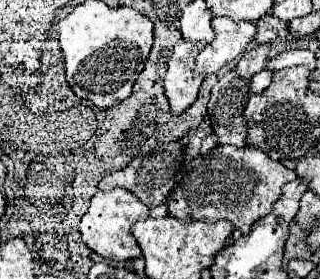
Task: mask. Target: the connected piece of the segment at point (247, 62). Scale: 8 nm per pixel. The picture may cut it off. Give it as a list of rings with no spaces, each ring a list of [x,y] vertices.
[[[259,45],[251,51],[245,51],[235,67],[235,75],[251,79],[257,71],[263,71],[267,67],[267,55],[269,55],[269,45]]]

